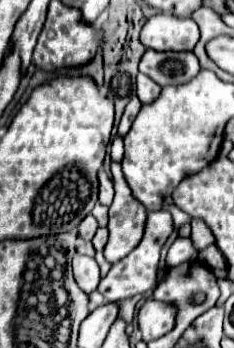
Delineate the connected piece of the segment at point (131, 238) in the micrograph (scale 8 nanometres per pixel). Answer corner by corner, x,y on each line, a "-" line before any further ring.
111,162
111,172
115,182
115,200
109,208
109,242
103,254
105,260
113,264
125,258
141,240
147,210
131,196
131,190
123,180
119,162

